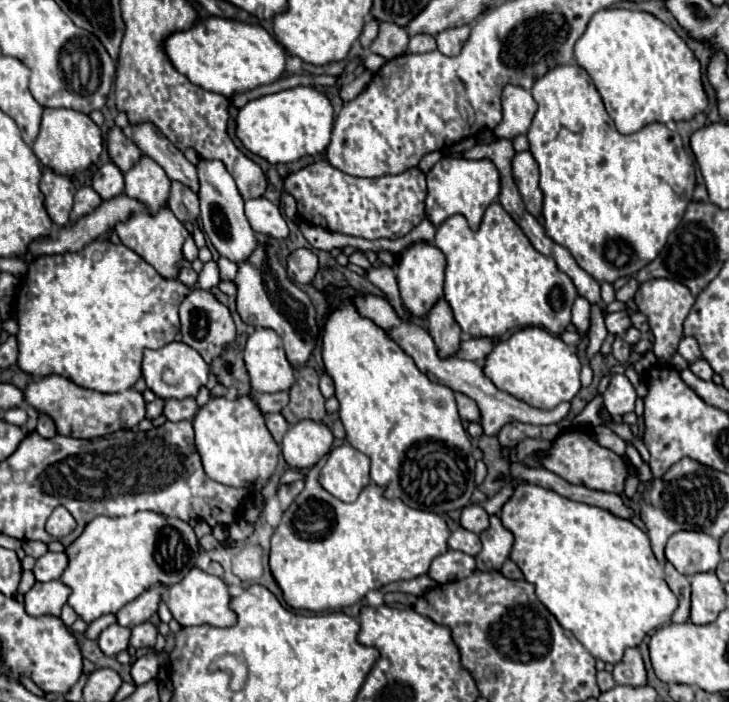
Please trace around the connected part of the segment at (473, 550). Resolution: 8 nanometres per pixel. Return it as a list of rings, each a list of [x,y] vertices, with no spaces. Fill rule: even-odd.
[[[462,526],[450,534],[448,546],[450,546],[452,550],[460,550],[460,552],[466,552],[466,554],[470,554],[470,556],[476,556],[476,554],[480,552],[480,548],[482,548],[478,534],[468,532],[468,530],[462,528]]]

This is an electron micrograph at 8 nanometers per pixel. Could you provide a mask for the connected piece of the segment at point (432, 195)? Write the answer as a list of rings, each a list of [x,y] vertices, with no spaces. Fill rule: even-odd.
[[[442,158],[428,174],[428,198],[426,216],[438,226],[454,214],[462,214],[472,230],[478,230],[484,210],[500,194],[500,174],[490,160],[464,160],[464,158]]]

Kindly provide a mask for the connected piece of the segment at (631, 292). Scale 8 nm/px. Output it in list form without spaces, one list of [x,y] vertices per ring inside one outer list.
[[[631,278],[625,286],[616,292],[616,299],[626,303],[634,297],[639,285],[635,278]]]

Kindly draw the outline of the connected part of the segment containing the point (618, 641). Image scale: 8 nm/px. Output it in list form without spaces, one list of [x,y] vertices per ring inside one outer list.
[[[520,484],[504,504],[500,520],[514,534],[510,558],[518,564],[524,578],[536,586],[538,600],[594,658],[618,664],[626,648],[636,648],[644,636],[664,626],[678,608],[678,598],[664,580],[664,568],[652,554],[650,538],[626,518],[598,506],[566,500],[534,484]]]

